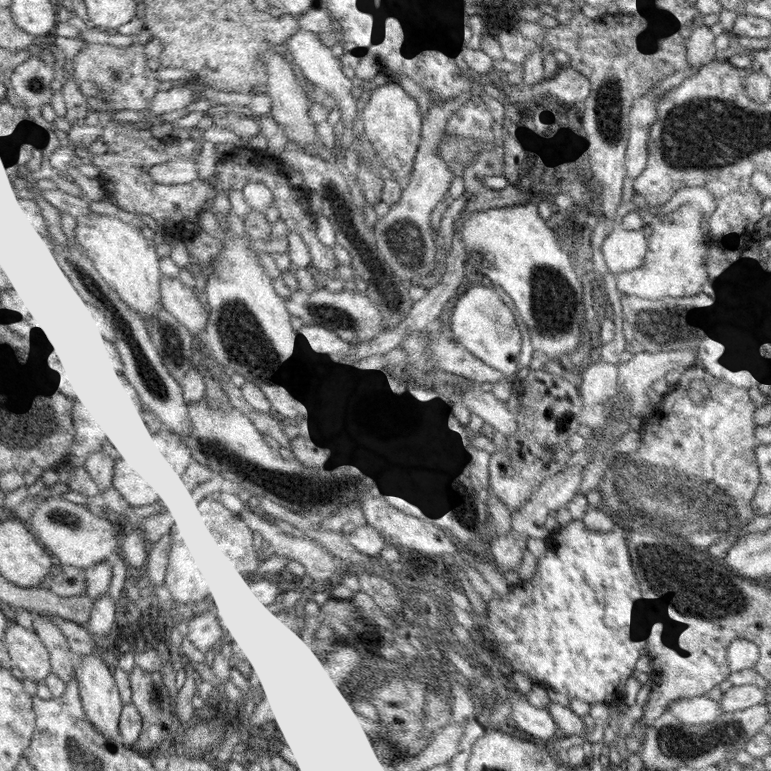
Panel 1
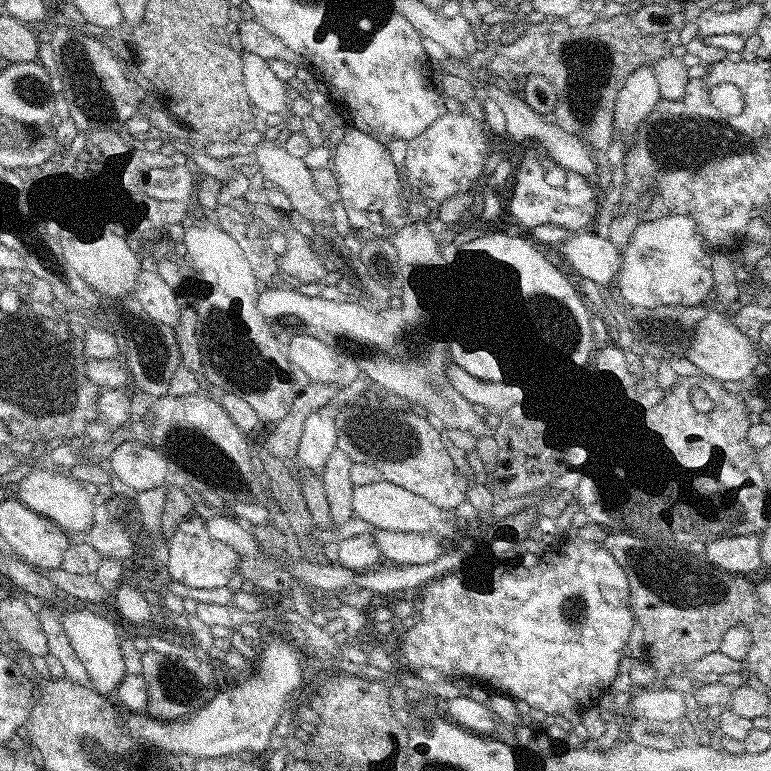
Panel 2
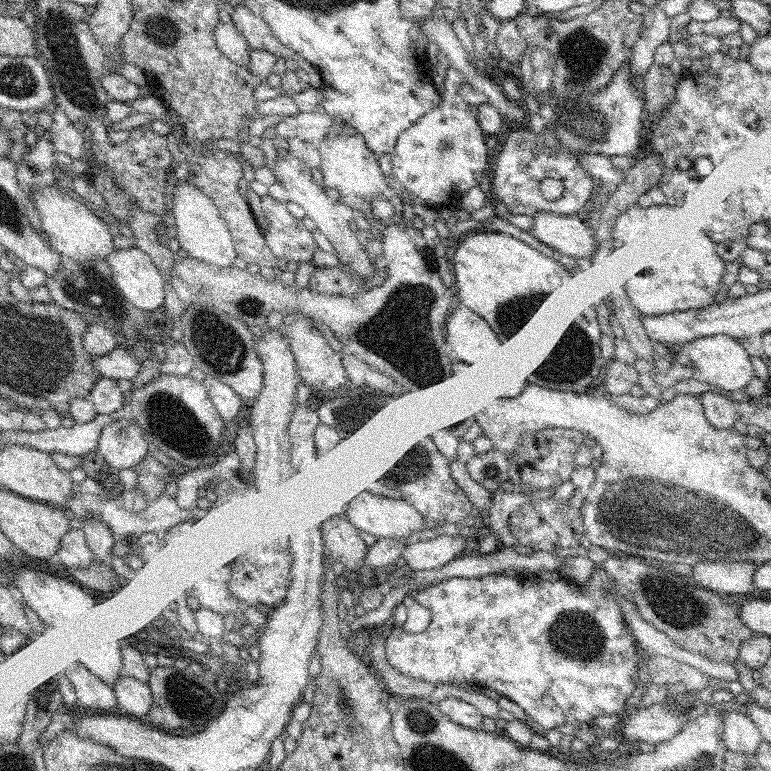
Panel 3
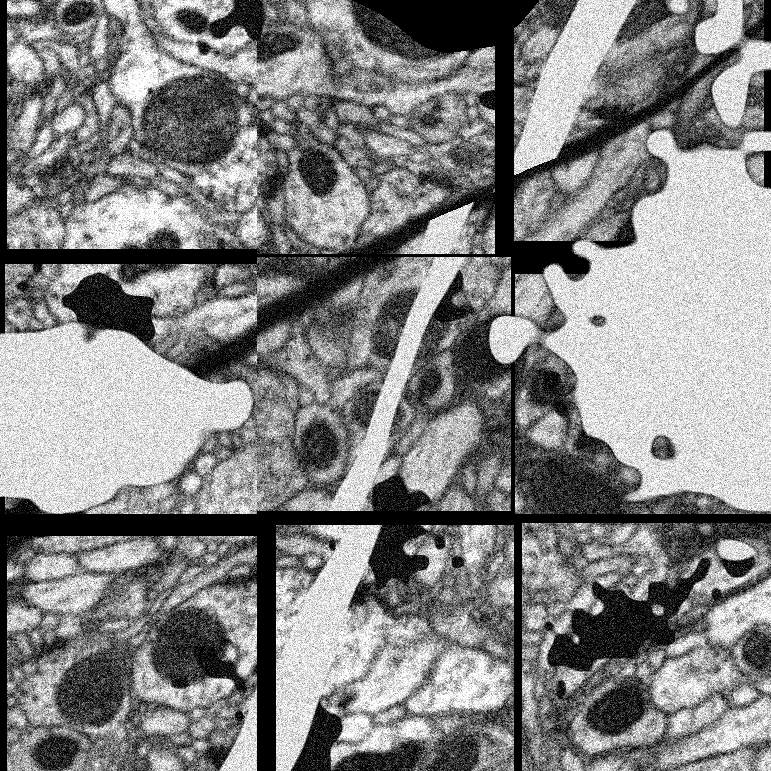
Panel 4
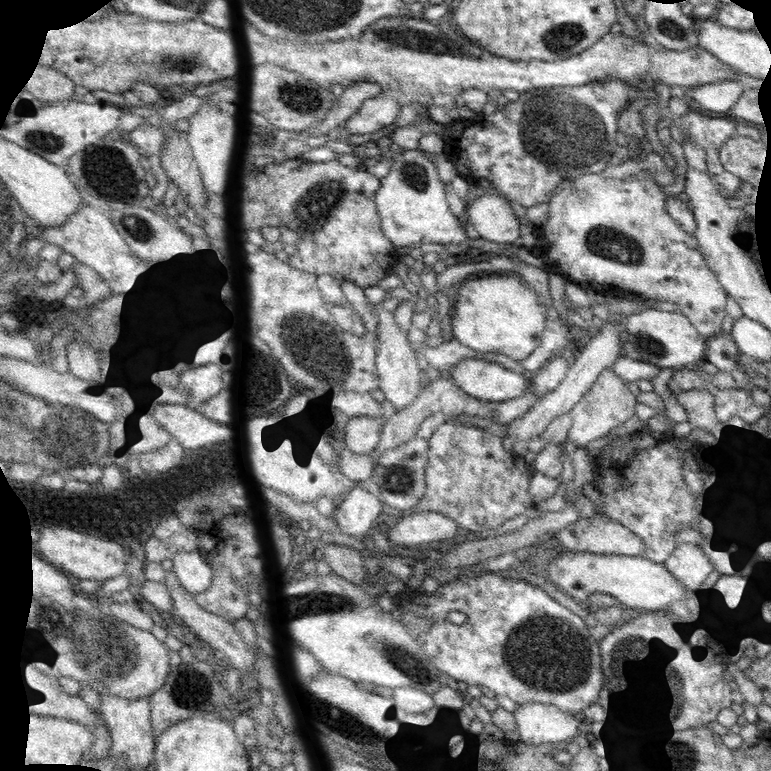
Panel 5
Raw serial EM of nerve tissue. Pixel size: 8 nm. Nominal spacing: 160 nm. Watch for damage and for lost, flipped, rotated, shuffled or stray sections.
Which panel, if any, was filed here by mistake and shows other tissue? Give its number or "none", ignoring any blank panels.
none

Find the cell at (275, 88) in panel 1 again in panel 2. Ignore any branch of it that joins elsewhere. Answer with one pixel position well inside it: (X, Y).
(289, 172)

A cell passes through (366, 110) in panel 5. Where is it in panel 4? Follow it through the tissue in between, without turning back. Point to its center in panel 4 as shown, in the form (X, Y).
(380, 144)

